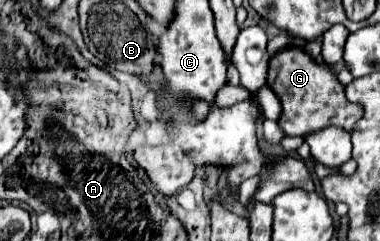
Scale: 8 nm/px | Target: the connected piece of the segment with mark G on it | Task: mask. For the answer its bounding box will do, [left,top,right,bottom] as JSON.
[267,48,363,136]

